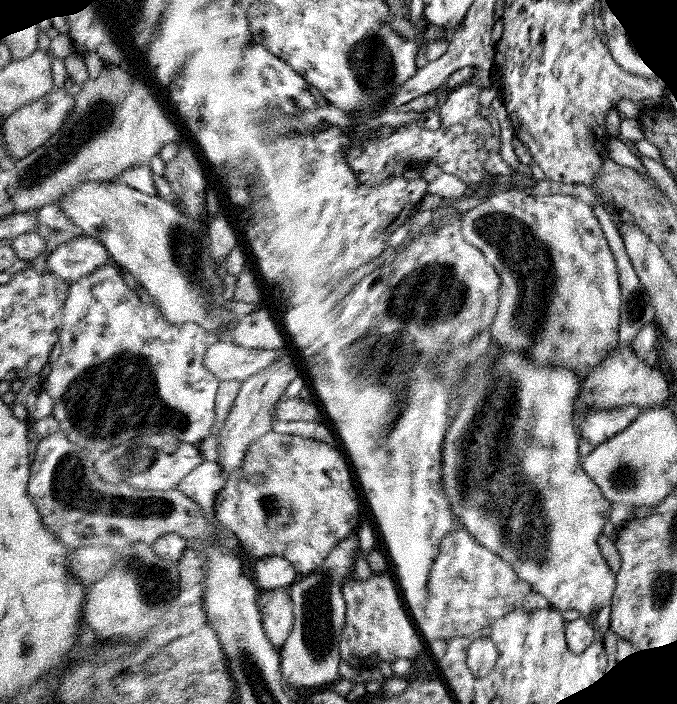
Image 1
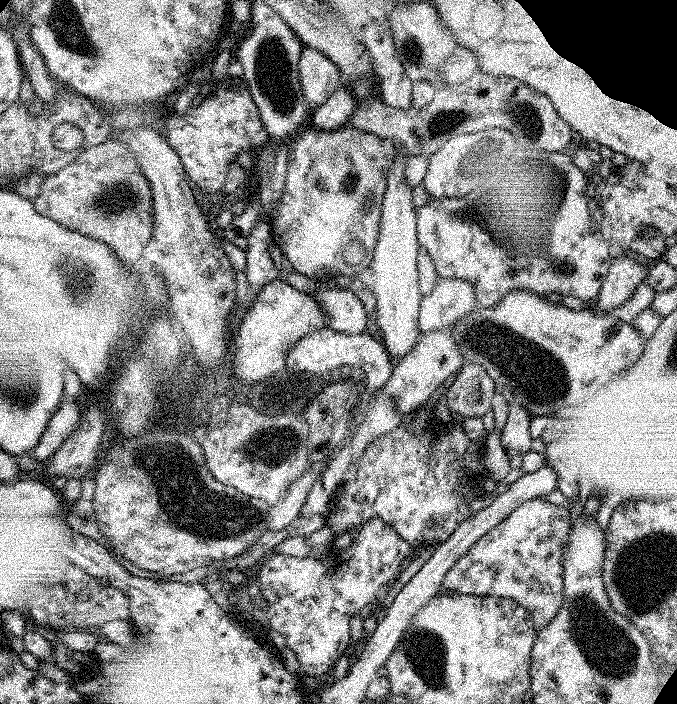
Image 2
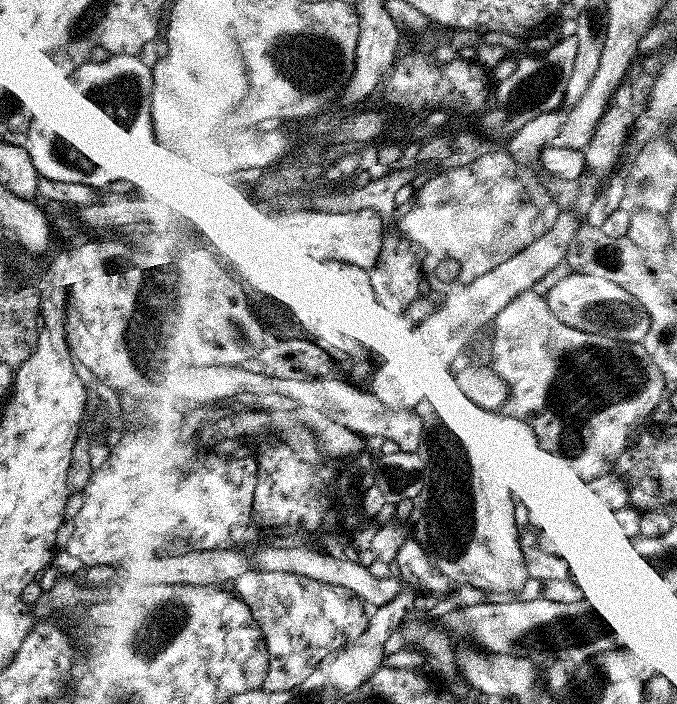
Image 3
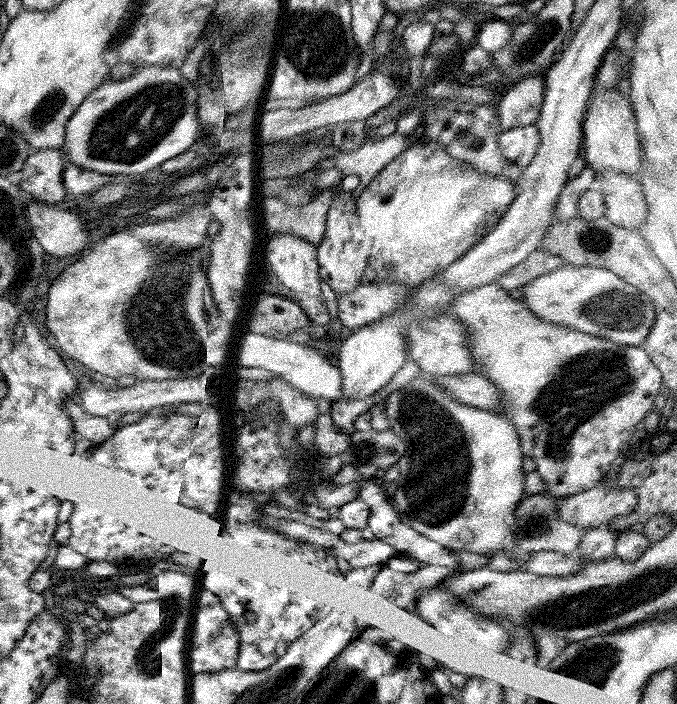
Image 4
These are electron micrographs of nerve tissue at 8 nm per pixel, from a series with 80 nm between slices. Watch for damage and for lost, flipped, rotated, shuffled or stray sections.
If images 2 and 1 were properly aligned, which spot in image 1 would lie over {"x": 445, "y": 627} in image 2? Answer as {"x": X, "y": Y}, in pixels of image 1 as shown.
{"x": 341, "y": 66}

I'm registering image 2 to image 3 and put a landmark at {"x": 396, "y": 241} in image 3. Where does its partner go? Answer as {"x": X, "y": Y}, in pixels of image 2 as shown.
{"x": 303, "y": 281}

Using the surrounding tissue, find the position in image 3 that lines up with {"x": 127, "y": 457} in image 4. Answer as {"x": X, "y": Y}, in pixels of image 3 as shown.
{"x": 112, "y": 477}

